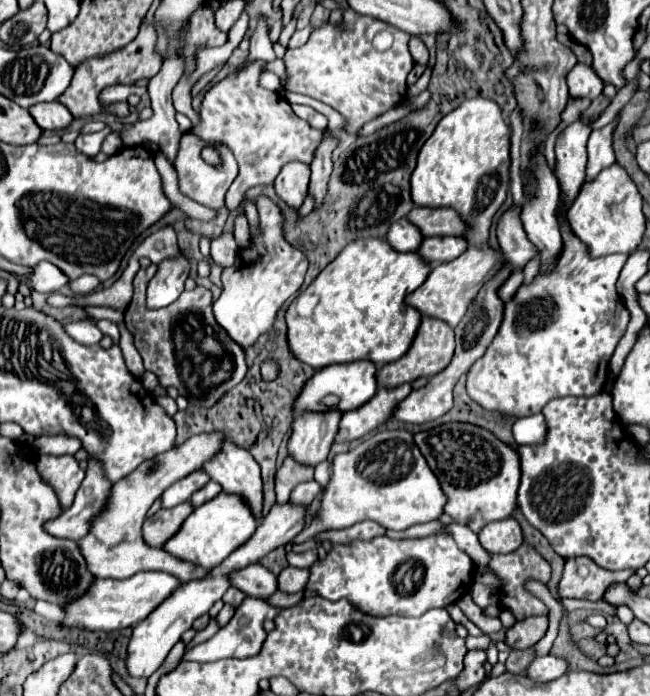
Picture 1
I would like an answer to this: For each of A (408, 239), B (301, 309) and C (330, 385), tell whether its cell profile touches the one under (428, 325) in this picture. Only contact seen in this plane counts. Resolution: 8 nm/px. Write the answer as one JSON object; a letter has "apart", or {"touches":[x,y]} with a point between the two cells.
{"A":"apart","B":{"touches":[407,349]},"C":{"touches":[376,378]}}

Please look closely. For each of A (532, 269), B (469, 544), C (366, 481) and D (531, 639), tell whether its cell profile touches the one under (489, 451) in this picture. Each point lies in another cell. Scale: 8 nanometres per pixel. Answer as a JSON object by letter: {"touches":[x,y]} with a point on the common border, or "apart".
{"A":"apart","B":{"touches":[465,525]},"C":{"touches":[432,472]},"D":"apart"}

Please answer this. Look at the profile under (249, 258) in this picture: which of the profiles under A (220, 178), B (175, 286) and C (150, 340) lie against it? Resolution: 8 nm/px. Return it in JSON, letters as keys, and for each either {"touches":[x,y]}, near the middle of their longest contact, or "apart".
{"A":"apart","B":"apart","C":{"touches":[224,328]}}

